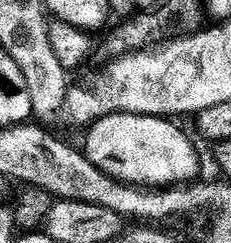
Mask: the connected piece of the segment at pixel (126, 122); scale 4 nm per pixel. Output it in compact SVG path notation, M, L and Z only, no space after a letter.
M117 112L111 116L105 116L103 120L98 120L92 125L89 125L86 136L86 146L84 145L87 156L90 158L98 168L105 170L109 174L113 174L120 183L127 185L137 185L148 189L169 188L173 185L183 185L187 182L197 181L200 174L198 174L198 152L194 149L194 144L177 128L175 121L170 118L163 118L160 116L137 116L136 114L128 114L127 112Z

